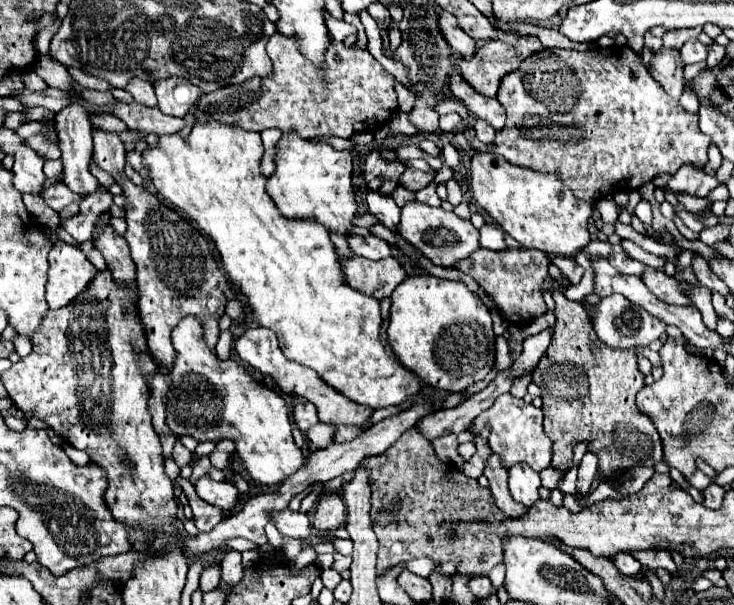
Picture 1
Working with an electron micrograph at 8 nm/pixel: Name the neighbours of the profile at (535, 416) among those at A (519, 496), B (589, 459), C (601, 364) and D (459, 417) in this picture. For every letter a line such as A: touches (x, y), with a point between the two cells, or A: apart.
A: touches (524, 464)
B: apart
C: touches (547, 436)
D: touches (487, 408)

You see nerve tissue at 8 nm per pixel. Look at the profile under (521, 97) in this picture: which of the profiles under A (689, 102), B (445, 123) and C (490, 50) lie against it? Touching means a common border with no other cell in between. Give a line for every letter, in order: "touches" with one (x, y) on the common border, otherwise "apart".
A: touches (684, 108)
B: apart
C: touches (515, 69)

